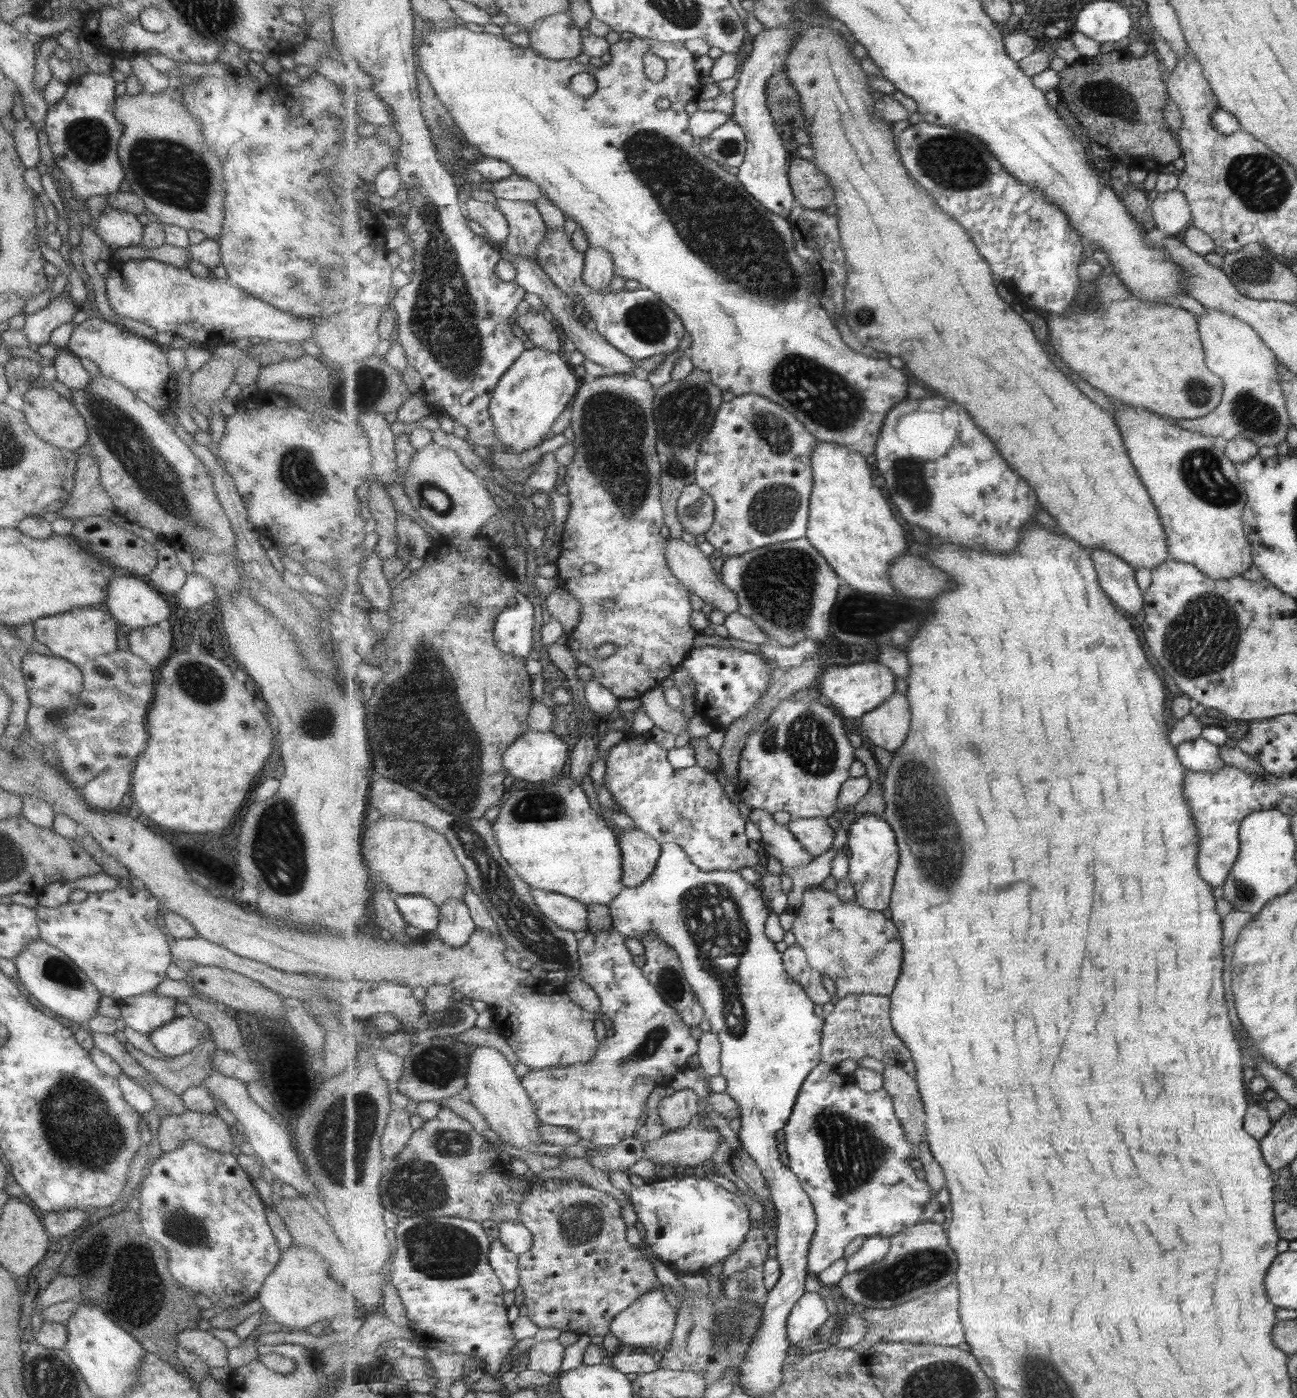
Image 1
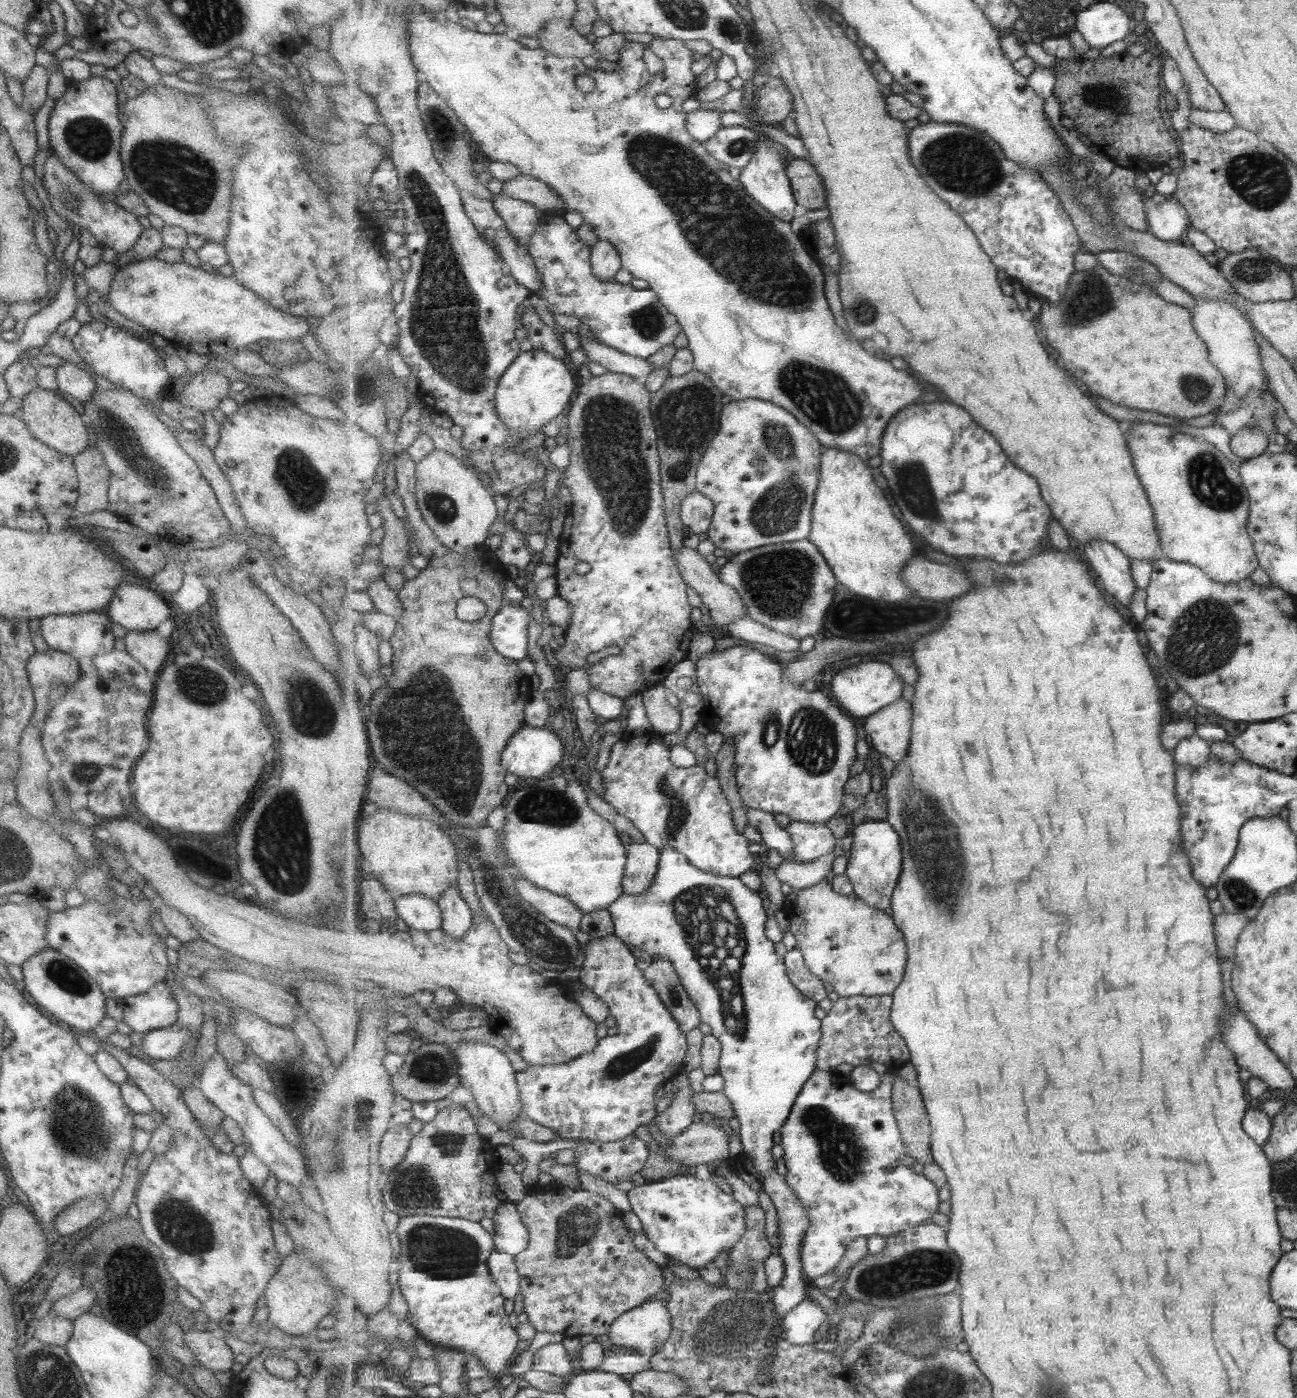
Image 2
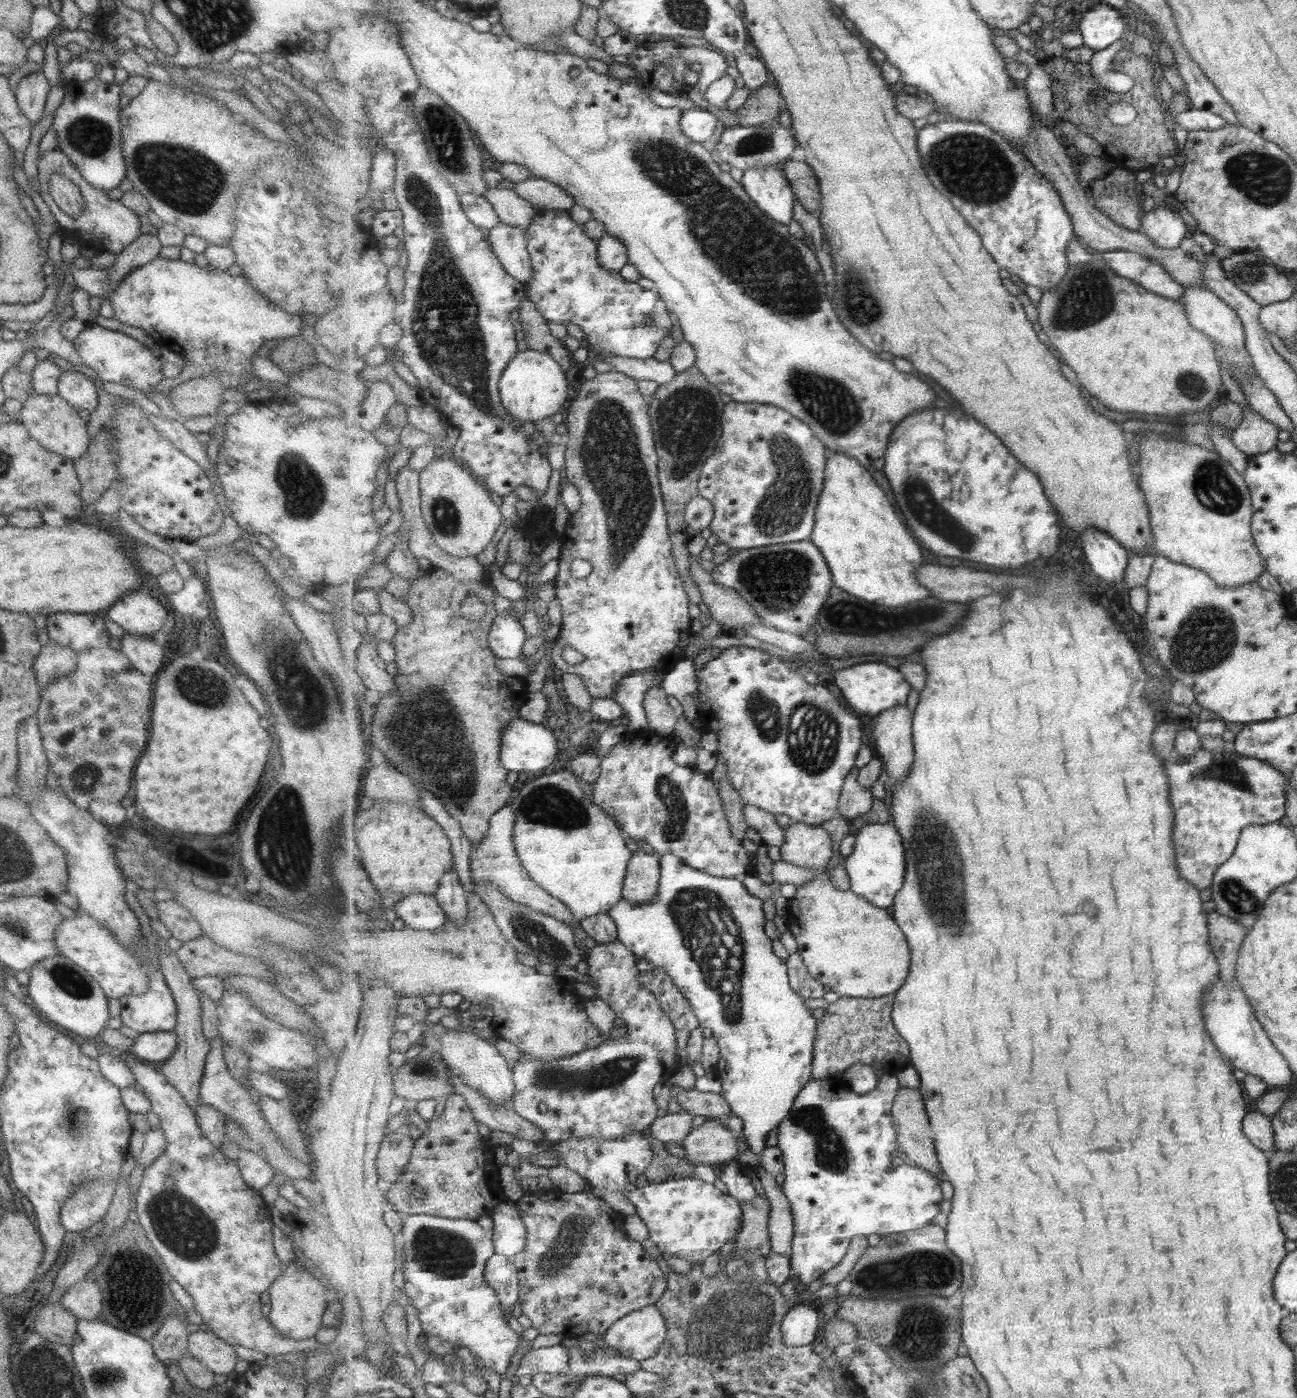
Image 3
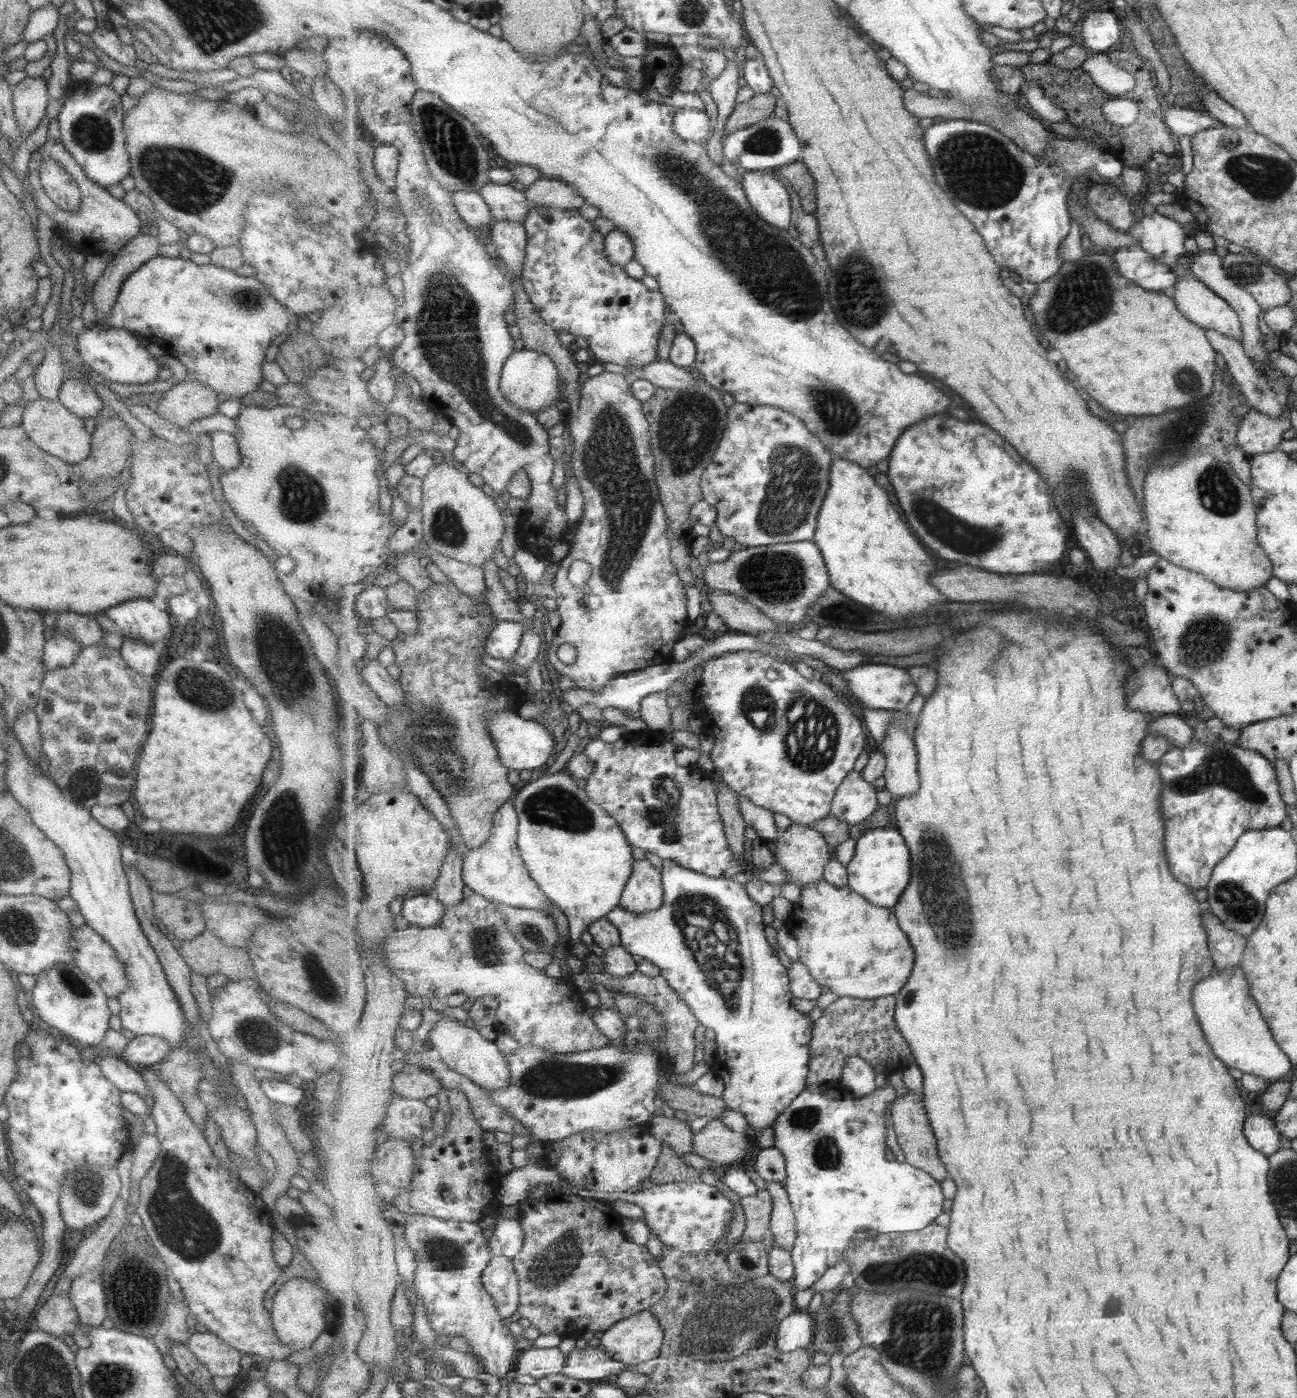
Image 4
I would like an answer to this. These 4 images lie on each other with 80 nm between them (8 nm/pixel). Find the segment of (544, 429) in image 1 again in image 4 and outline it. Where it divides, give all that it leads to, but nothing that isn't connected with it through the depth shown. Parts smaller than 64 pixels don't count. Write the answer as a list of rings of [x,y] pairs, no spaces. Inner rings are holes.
[[[523,348],[515,351],[505,363],[500,389],[517,408],[536,416],[537,412],[553,407],[563,397],[563,384],[552,356]]]

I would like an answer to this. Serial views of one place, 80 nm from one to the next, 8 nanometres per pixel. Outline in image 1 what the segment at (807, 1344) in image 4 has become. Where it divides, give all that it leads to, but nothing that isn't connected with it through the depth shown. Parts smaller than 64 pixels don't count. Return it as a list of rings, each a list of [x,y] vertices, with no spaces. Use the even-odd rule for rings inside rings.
[[[806,1292],[793,1308],[788,1320],[788,1335],[792,1344],[809,1340],[829,1320],[831,1312],[823,1296],[817,1292]]]

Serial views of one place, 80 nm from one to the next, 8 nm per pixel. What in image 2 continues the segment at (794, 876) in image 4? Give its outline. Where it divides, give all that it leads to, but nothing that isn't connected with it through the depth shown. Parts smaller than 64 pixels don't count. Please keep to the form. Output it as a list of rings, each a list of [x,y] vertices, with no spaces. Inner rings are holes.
[[[792,821],[787,829],[794,840],[795,860],[799,862],[813,862],[833,852],[838,845],[827,823]]]

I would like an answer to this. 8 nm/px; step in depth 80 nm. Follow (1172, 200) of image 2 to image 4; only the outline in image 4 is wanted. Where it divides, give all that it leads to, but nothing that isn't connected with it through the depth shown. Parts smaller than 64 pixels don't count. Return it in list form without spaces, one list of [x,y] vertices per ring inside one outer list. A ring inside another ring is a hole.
[[[1161,213],[1144,215],[1135,232],[1141,246],[1149,252],[1151,262],[1171,267],[1179,256],[1185,254],[1183,240],[1189,234],[1184,225]]]

